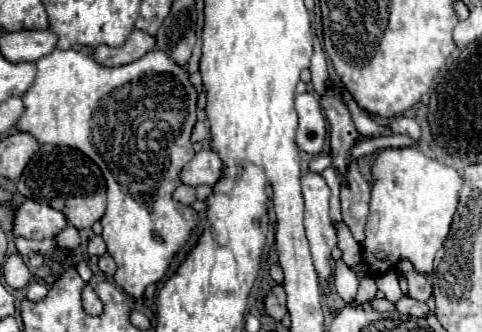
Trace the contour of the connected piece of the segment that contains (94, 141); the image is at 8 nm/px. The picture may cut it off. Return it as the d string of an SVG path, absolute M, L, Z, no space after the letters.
M54 48L36 62L36 68L34 84L22 96L24 112L16 122L16 130L30 132L38 144L78 148L98 164L108 194L102 238L118 266L114 280L132 298L142 298L146 286L166 276L174 254L184 246L198 220L190 206L172 200L172 192L180 184L178 172L194 156L190 134L196 124L196 90L188 80L188 72L160 50L152 50L132 64L106 68L82 52Z

